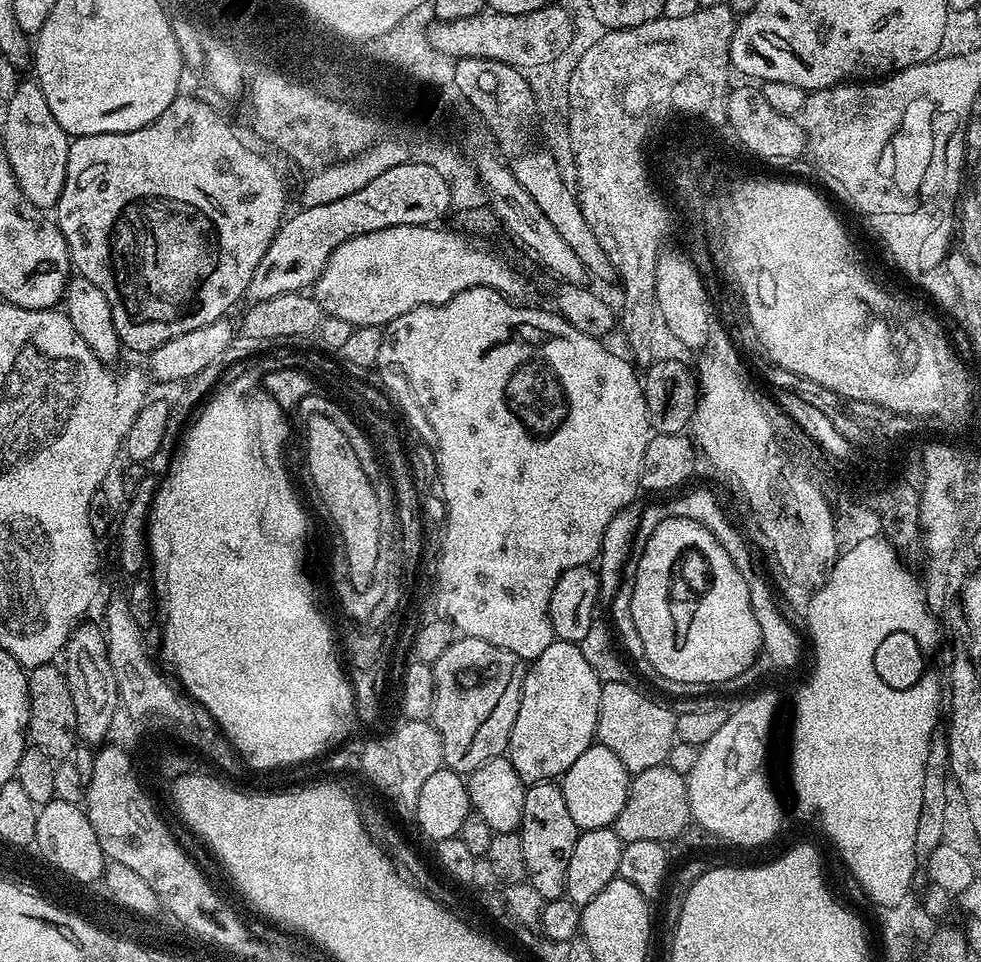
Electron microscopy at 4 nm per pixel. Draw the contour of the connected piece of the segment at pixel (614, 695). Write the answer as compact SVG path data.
M601 683L596 723L596 740L621 760L622 766L626 766L629 774L667 764L670 750L678 743L677 713L671 712L666 705L651 700L646 693L632 687L631 683Z

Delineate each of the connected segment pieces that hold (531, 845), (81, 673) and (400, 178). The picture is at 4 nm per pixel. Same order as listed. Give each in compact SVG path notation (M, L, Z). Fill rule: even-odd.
M544 780L541 784L529 784L524 790L522 802L522 822L518 829L522 842L522 858L528 871L526 880L538 890L544 901L558 900L564 896L566 886L566 866L570 862L570 853L574 851L574 842L579 838L581 829L574 826L574 818L570 818L570 809L566 807L566 798L562 794L559 783Z
M77 623L69 633L63 655L68 656L66 675L70 686L70 698L74 698L76 735L83 743L96 746L112 728L112 719L116 716L116 708L118 712L120 695L114 682L114 670L110 670L110 658L101 625L88 623Z
M399 164L386 170L386 174L378 174L374 182L366 182L362 190L338 198L338 202L301 207L300 212L285 219L266 254L262 254L262 262L258 262L254 278L250 278L247 295L253 301L269 300L278 298L278 294L311 289L334 250L355 236L390 226L439 225L448 208L453 207L453 185L448 184L447 178L432 165Z

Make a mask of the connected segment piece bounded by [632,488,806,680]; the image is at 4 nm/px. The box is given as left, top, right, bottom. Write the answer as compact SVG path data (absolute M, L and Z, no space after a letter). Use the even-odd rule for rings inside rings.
M696 488L693 492L685 491L683 494L673 495L671 498L673 500L668 500L665 504L648 504L644 509L644 513L642 514L642 518L638 522L638 534L634 538L634 546L632 547L633 557L638 557L642 554L642 550L646 546L646 542L650 542L650 534L654 534L654 530L658 525L661 524L664 520L669 520L672 516L685 516L688 520L693 520L694 522L698 522L703 528L706 530L710 530L710 534L714 534L714 538L718 538L718 543L722 545L722 550L726 550L726 554L730 554L730 558L734 562L734 566L740 564L740 568L738 570L738 574L742 574L742 578L748 576L748 580L746 581L746 586L750 590L750 610L754 610L754 618L758 618L758 626L760 627L760 655L757 656L755 662L750 665L747 670L746 676L747 679L756 680L759 676L768 676L771 672L784 672L787 668L792 668L796 663L800 660L800 655L803 654L804 648L806 652L806 644L800 641L800 632L795 628L794 625L791 624L790 621L784 617L784 612L782 609L776 605L776 600L772 597L772 592L768 587L770 586L769 581L765 580L756 580L756 576L752 576L752 569L748 568L748 558L754 554L753 549L747 550L744 552L744 546L747 544L748 540L744 543L740 544L741 538L745 537L745 533L741 531L741 529L736 529L734 525L732 525L732 520L730 517L724 513L724 508L722 505L716 501L716 496L711 492L708 488Z

